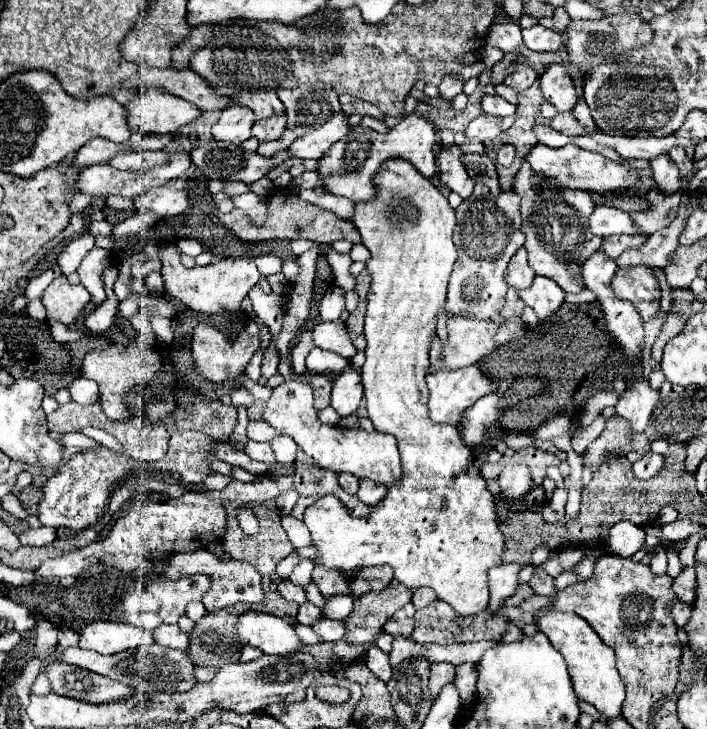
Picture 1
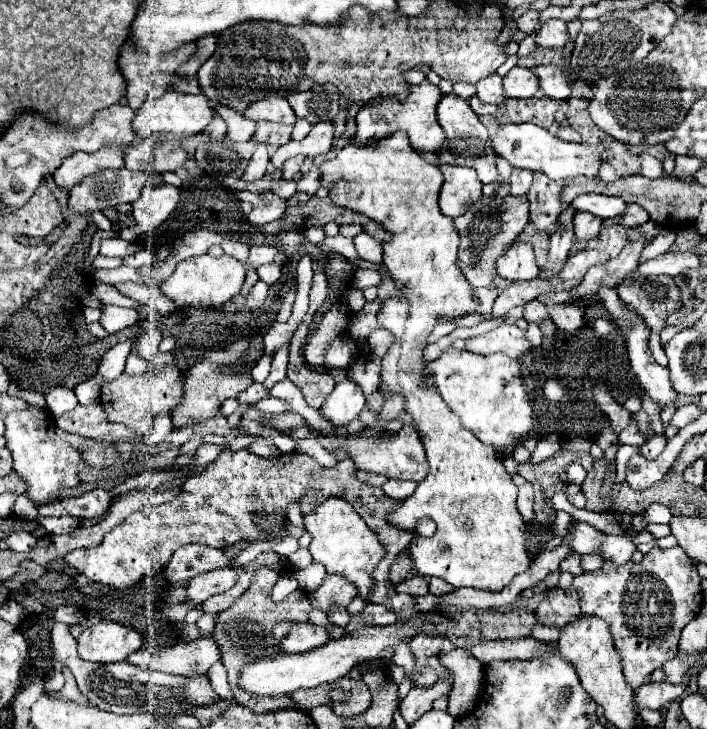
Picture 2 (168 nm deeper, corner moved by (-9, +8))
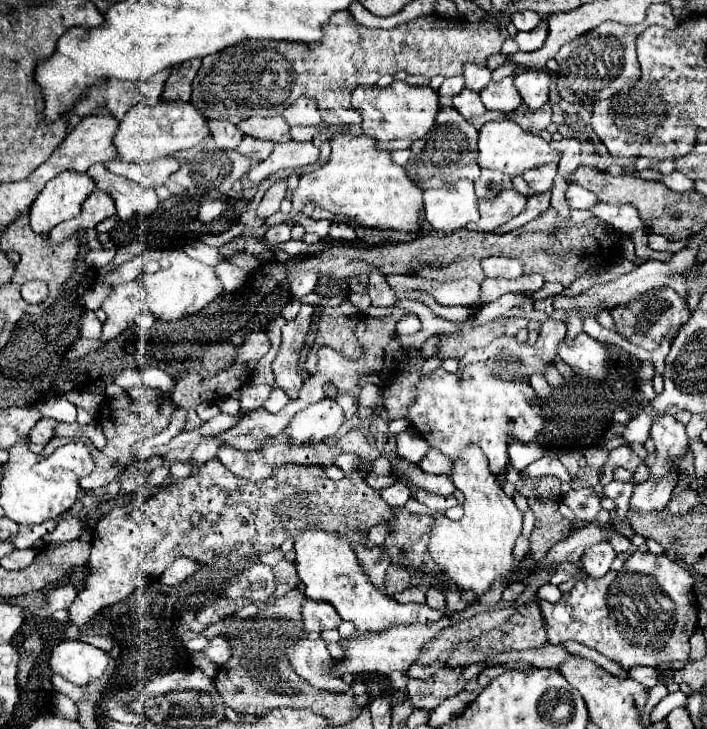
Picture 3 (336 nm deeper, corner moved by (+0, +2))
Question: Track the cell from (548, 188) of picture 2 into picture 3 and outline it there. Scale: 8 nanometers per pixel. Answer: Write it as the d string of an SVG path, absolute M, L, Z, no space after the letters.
M546 164L542 168L528 170L524 174L524 180L528 182L532 194L542 194L542 192L546 192L546 190L552 188L554 176L556 176L556 164Z

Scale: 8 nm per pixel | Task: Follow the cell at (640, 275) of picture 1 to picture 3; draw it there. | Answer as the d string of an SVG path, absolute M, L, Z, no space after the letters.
M660 288L648 294L642 294L634 302L630 302L630 306L616 306L614 310L610 310L610 314L616 322L616 330L630 344L640 346L644 350L654 350L664 338L672 340L678 334L680 326L686 324L690 318L686 302L672 288Z

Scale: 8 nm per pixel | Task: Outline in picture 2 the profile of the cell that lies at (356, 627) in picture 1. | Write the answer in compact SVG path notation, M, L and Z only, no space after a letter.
M409 576L401 584L397 584L395 590L411 594L411 596L425 596L429 592L429 582L423 576Z

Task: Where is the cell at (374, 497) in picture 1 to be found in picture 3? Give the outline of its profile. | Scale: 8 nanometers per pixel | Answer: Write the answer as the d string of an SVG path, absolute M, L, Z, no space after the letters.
M396 482L396 484L380 490L380 496L390 506L404 506L408 502L408 498L412 498L412 490L406 482Z

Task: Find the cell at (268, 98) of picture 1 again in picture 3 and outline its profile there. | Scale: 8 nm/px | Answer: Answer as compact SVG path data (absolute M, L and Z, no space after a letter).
M252 116L242 120L238 128L254 138L264 138L272 142L288 142L290 140L290 126L284 122L282 116Z

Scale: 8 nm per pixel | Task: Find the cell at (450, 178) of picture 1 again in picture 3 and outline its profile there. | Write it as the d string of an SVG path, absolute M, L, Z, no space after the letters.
M458 180L452 186L430 188L424 192L426 222L436 232L454 232L480 220L478 198L472 180Z

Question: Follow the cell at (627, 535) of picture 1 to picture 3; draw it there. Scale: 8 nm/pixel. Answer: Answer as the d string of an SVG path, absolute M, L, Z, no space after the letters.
M598 542L598 544L584 550L580 562L582 562L582 568L588 576L600 578L602 574L610 572L610 564L614 558L616 558L616 552L610 546L610 542Z

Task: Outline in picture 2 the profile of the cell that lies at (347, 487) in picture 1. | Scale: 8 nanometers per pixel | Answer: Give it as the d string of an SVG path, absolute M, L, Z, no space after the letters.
M357 470L357 478L365 484L371 484L371 486L383 486L387 482L387 476L373 474L373 472L363 472L363 470Z

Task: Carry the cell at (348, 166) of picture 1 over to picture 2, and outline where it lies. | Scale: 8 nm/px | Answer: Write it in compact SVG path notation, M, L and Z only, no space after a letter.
M423 80L421 84L407 84L409 86L409 94L405 100L397 100L393 96L381 96L375 98L373 102L369 102L367 106L363 106L357 114L357 128L359 132L369 132L369 138L373 136L383 136L395 130L403 130L407 132L411 144L423 152L435 152L443 140L443 128L437 122L437 104L441 100L441 90L437 86L433 86L429 80Z

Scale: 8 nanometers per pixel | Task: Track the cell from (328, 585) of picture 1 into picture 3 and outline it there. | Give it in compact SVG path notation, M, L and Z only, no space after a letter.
M306 598L302 604L302 622L306 632L322 632L330 628L338 628L342 618L338 618L338 612L330 602L320 602Z

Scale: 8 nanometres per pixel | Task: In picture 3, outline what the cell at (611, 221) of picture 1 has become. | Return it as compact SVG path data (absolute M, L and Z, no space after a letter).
M570 184L566 190L566 202L570 208L578 208L578 210L588 210L592 206L596 206L600 200L590 194L590 190L578 186L578 184Z

